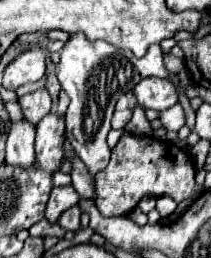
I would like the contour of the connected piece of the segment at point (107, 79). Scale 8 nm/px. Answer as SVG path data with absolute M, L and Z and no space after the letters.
M76 32L64 44L60 56L62 58L58 64L58 82L62 90L70 96L70 106L66 110L66 138L72 144L74 152L80 156L80 160L88 166L90 174L94 176L110 160L110 148L106 144L106 136L110 132L114 106L122 96L122 92L132 90L134 84L138 84L142 78L148 76L168 78L174 86L180 86L180 78L166 70L162 62L162 50L158 44L150 46L146 56L136 58L130 50L110 46L108 42L102 40L90 42L82 32Z

